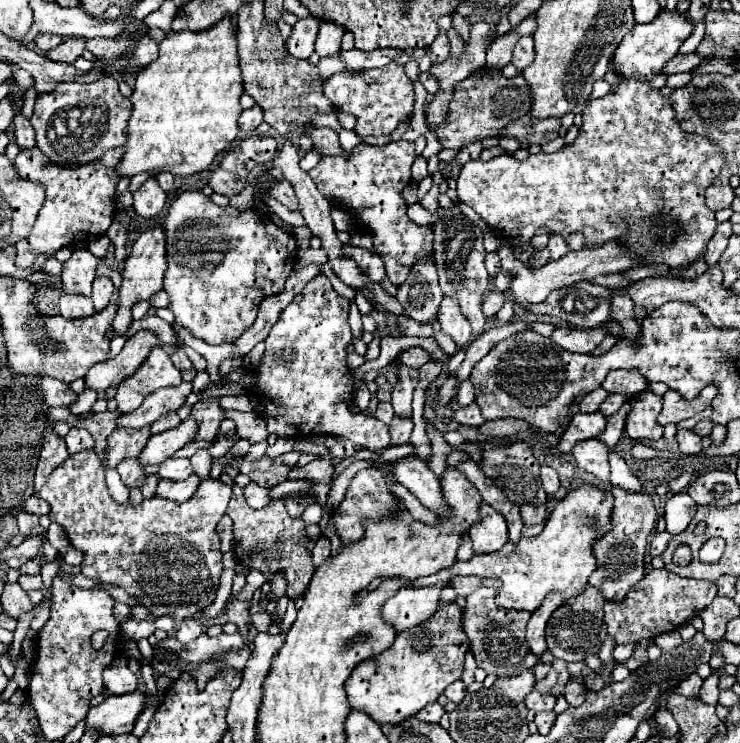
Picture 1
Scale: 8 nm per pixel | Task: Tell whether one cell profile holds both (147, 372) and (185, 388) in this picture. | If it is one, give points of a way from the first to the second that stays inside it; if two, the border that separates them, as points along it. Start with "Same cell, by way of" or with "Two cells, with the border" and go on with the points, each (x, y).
Two cells, with the border (121, 413), (131, 413), (134, 409), (138, 409), (150, 393), (154, 393), (154, 391), (164, 387), (179, 387), (183, 382)

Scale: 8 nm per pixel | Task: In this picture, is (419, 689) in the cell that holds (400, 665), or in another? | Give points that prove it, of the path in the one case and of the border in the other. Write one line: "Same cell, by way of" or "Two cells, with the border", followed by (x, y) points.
Same cell, by way of (406, 678)

